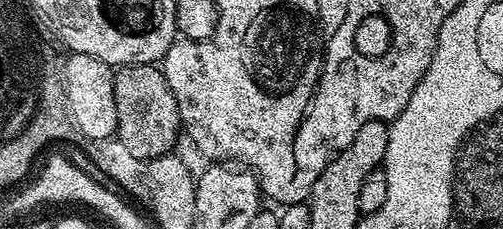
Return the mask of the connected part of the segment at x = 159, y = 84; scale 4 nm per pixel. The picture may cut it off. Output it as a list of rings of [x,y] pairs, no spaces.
[[[128,64],[114,73],[116,94],[116,137],[122,142],[133,158],[149,162],[169,156],[175,151],[174,143],[178,132],[183,131],[182,119],[176,106],[176,98],[164,78],[158,64]]]

